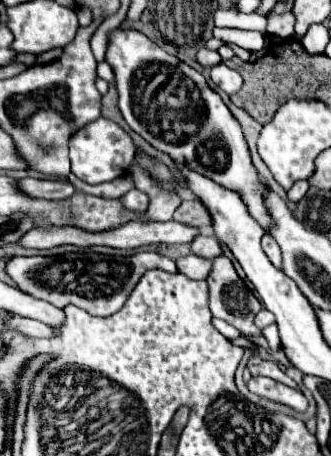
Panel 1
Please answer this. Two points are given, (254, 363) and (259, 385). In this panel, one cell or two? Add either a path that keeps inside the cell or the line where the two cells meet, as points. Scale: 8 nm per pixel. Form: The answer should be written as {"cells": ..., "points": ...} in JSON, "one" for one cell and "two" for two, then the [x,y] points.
{"cells":"two","points":[[252,377],[265,376],[268,378],[272,378],[272,380],[277,380],[282,384],[291,386],[292,388],[295,388],[296,390],[300,391]]}

